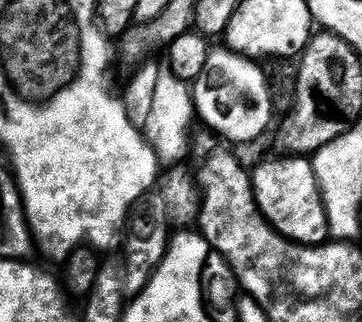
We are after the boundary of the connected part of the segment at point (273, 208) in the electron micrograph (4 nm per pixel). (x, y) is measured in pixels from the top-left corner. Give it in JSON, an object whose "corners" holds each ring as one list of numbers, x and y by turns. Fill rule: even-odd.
{"corners":[[304,157,279,158,272,159,269,163,262,164,257,171,251,172,252,190,256,193,260,212,275,231,279,231,293,243,318,247,329,242,328,214,311,162]]}

